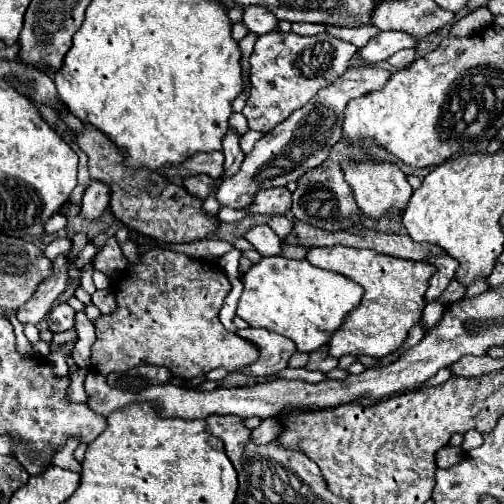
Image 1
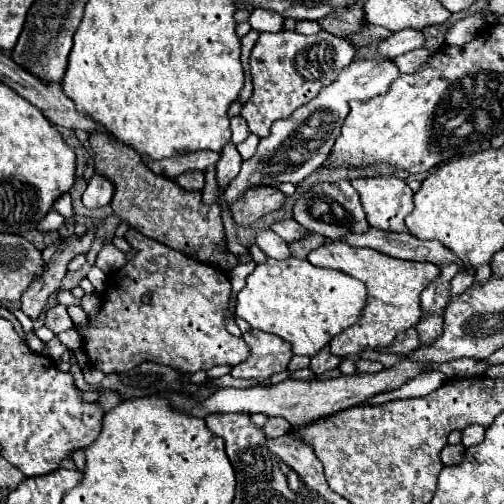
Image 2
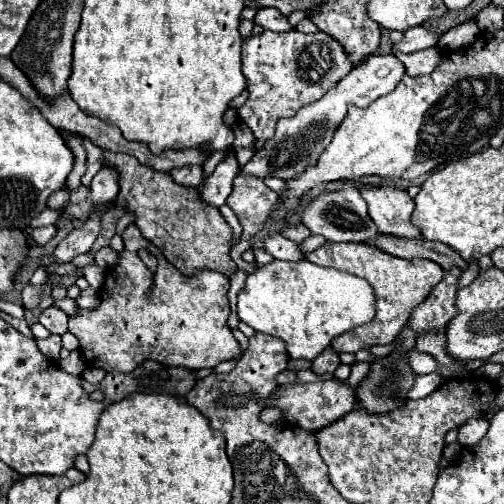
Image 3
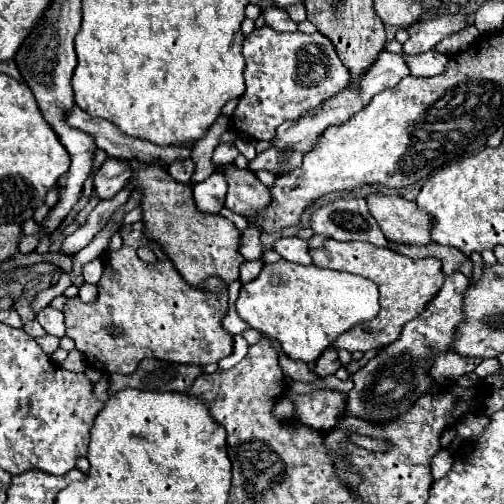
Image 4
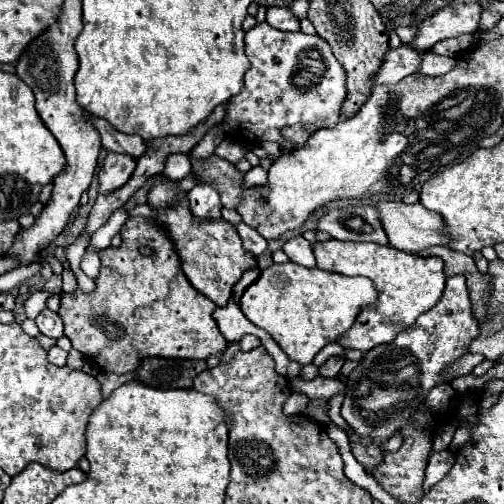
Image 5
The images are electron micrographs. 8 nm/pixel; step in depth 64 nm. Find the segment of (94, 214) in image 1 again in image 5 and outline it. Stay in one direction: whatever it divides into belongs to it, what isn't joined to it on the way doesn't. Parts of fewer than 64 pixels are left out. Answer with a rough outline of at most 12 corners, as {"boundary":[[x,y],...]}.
{"boundary":[[108,154],[98,170],[98,192],[114,192],[132,176],[136,160]]}

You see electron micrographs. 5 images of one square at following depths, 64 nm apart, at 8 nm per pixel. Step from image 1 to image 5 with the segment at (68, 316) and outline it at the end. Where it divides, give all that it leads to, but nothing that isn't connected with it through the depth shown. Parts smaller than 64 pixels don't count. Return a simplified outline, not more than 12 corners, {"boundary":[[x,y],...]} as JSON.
{"boundary":[[44,308],[36,324],[50,338],[64,336],[58,312]]}

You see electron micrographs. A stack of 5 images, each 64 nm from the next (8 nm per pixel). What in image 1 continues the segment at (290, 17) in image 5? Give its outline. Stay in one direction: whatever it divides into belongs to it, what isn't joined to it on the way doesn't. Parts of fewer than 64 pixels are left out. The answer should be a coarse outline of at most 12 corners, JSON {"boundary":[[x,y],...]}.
{"boundary":[[246,6],[246,28],[258,36],[274,32],[276,16],[264,6]]}

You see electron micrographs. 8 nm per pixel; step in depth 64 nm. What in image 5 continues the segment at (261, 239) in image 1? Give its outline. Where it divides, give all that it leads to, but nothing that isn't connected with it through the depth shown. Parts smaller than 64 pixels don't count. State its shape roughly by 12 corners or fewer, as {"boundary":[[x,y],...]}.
{"boundary":[[302,236],[288,240],[282,252],[296,264],[316,266],[312,246]]}

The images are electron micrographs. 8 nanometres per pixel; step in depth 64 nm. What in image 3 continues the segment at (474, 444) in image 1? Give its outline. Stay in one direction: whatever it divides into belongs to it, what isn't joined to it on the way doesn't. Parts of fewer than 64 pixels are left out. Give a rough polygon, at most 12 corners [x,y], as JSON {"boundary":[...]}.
{"boundary":[[468,420],[460,426],[458,442],[478,444],[490,424],[486,420]]}

